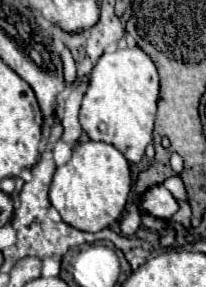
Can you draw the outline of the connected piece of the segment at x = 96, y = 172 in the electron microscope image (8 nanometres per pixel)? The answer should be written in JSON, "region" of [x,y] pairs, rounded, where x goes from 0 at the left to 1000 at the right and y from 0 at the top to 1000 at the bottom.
{"region":[[[413,488],[354,516],[354,544],[325,571],[277,578],[238,697],[335,787],[413,808],[481,808],[519,787],[549,787],[587,760],[626,669],[636,606],[607,544],[539,502]]]}

